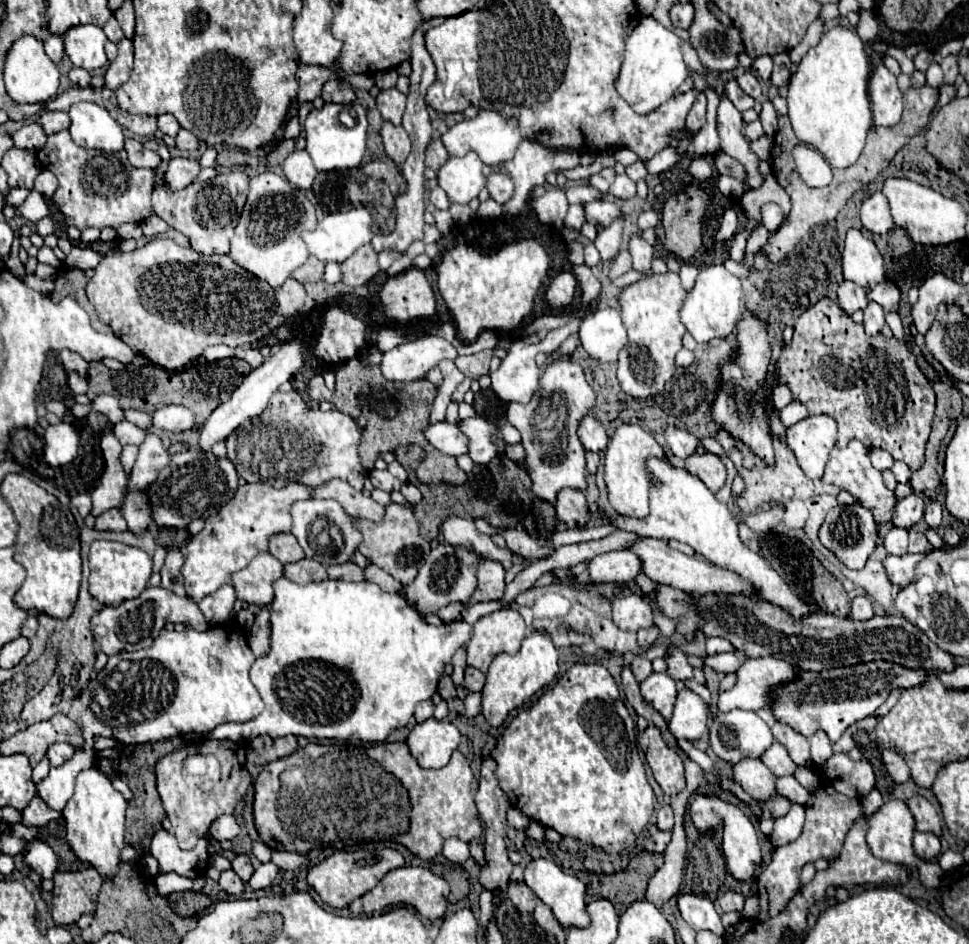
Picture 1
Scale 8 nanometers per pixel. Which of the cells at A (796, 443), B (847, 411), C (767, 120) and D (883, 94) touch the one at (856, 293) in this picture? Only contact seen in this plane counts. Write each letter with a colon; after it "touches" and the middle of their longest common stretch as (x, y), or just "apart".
A: apart
B: touches (842, 307)
C: apart
D: apart

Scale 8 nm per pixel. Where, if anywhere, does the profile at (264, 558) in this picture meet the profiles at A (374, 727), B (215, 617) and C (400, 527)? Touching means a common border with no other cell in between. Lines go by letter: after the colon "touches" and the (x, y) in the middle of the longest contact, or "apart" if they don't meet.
A: touches (273, 589)
B: touches (234, 590)
C: apart

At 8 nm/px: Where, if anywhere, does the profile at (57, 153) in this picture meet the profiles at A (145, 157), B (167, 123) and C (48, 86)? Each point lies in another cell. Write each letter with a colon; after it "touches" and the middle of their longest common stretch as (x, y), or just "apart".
A: touches (132, 164)
B: apart
C: apart

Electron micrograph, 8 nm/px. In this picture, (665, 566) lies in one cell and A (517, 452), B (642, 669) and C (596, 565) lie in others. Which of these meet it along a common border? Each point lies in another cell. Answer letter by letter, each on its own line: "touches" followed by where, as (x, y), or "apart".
A: apart
B: apart
C: touches (637, 556)

